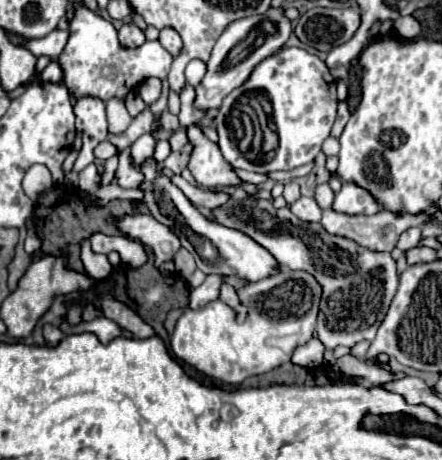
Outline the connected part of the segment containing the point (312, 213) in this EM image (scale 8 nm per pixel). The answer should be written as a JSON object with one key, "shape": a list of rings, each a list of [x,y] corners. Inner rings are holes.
{"shape":[[[299,197],[299,199],[291,205],[291,211],[293,211],[301,221],[307,221],[307,223],[317,223],[317,221],[321,221],[321,209],[319,209],[317,201],[311,199],[311,197]]]}

